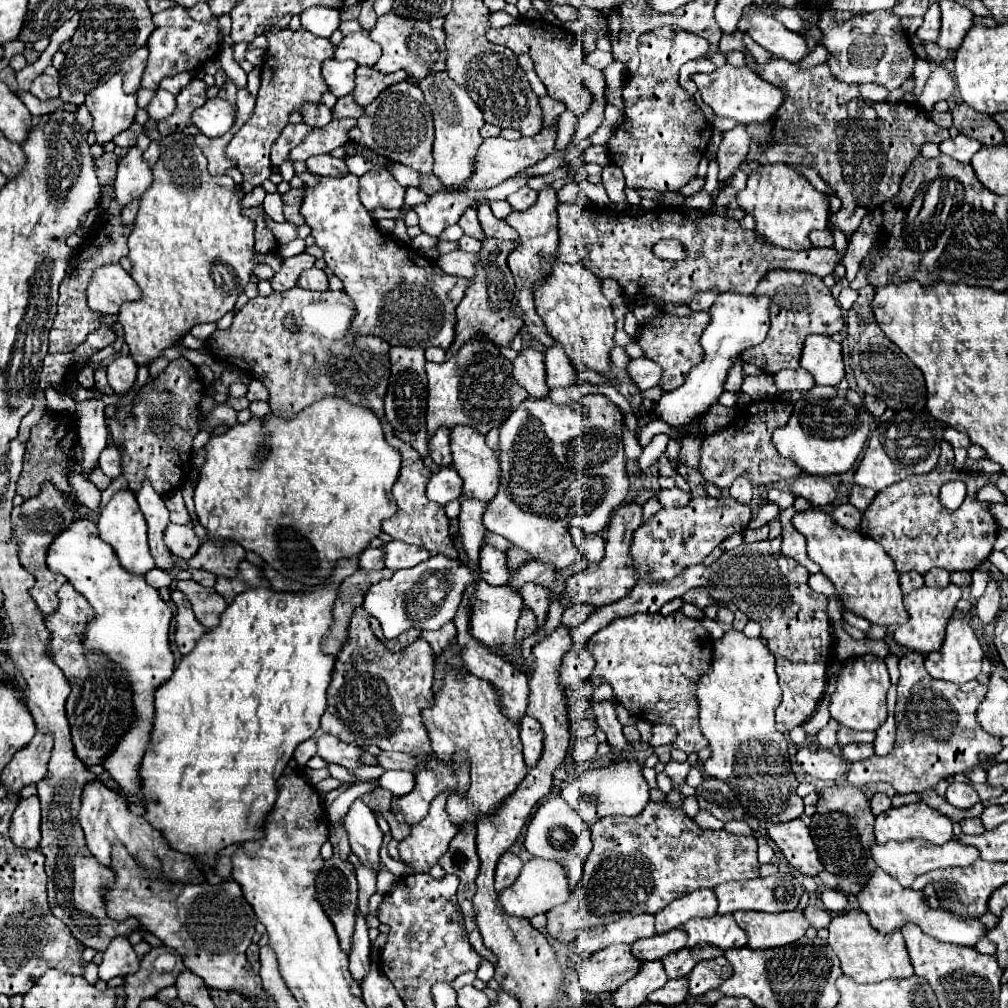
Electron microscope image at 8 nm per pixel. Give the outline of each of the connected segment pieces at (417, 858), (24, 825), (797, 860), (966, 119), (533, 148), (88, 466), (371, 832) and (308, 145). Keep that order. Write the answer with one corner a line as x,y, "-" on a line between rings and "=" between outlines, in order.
447,793
437,795
427,817
413,825
411,835
399,843
399,857
413,867
413,873
427,873
441,859
457,833
457,827
449,821
445,803
=
37,797
21,799
9,825
9,837
21,849
37,849
41,839
41,807
=
801,819
779,825
767,823
767,835
799,873
815,877
817,873
823,871
811,833
=
965,103
955,105
951,113
953,113
953,125
957,127
959,133
971,139
977,139
987,147
1003,143
1003,131
997,127
997,123
989,115
973,111
=
541,129
535,137
521,137
517,141
505,141
501,137
485,139
483,145
479,147
477,169
473,171
471,179
467,181
469,183
467,187
469,189
491,189
491,187
503,183
505,179
517,175
525,167
535,165
537,161
541,161
547,155
551,155
555,151
555,139
557,139
557,131
549,131
549,129
=
89,399
77,403
77,429
83,445
83,469
91,471
97,465
101,451
107,447
109,429
103,415
105,403
101,399
=
357,799
347,811
345,829
349,833
351,851
359,857
361,863
379,873
381,869
379,849
383,843
383,831
379,829
371,809
361,799
=
341,119
341,121
331,121
329,125
321,127
321,129
313,129
303,141
301,145
297,145
291,151
291,159
293,161
307,161
313,155
323,155
323,153
331,153
337,147
343,147
349,137
349,129
355,125
355,119

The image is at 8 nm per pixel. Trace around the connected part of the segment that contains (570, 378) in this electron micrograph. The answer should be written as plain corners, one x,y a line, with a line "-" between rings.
549,347
545,351
545,371
547,371
547,385
553,387
571,387
577,373
573,369
571,359
565,355
563,347

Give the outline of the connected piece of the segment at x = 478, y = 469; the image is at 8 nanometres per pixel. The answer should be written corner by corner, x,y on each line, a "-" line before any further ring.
455,427
451,431
451,451
453,467
463,479
463,495
469,499
487,499
487,505
495,499
499,489
499,461
485,443
485,435
473,431
471,427

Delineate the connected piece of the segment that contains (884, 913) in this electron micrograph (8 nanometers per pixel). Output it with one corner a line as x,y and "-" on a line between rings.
881,869
873,871
873,877
869,877
869,881
865,883
865,889
861,889
857,893
857,901
859,901
861,911
865,911
865,915
869,917
869,923
883,935
889,935
895,929
901,929
909,921
917,923
923,929
923,933
927,933
939,941
967,945
967,947
975,947
975,943
987,935
987,929
983,927
983,923
979,919
959,919
959,915
953,915
951,911
931,909
925,901
923,891
913,891
913,889
901,887
891,875
887,875

